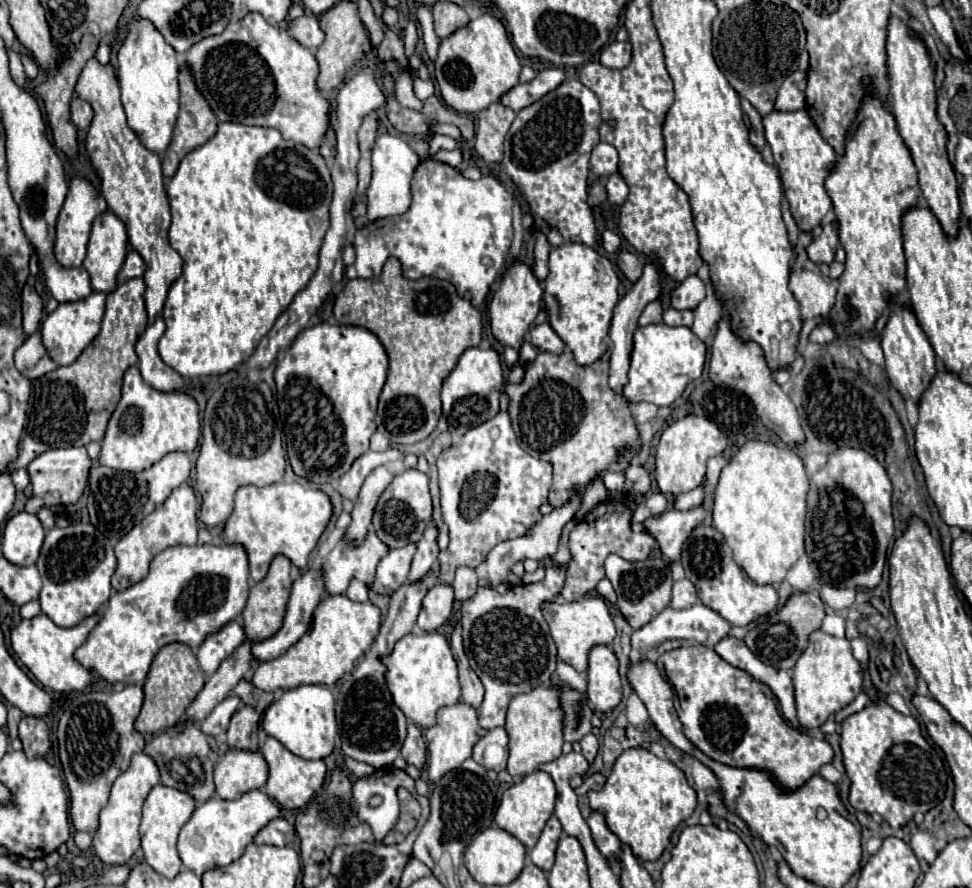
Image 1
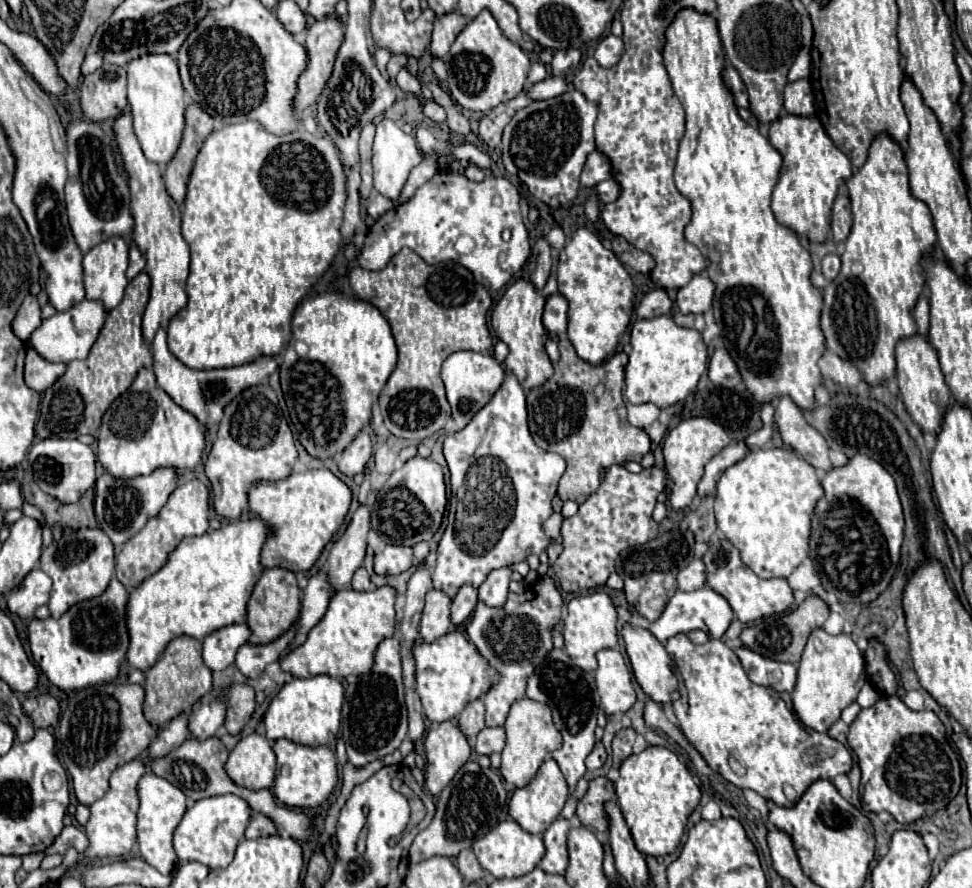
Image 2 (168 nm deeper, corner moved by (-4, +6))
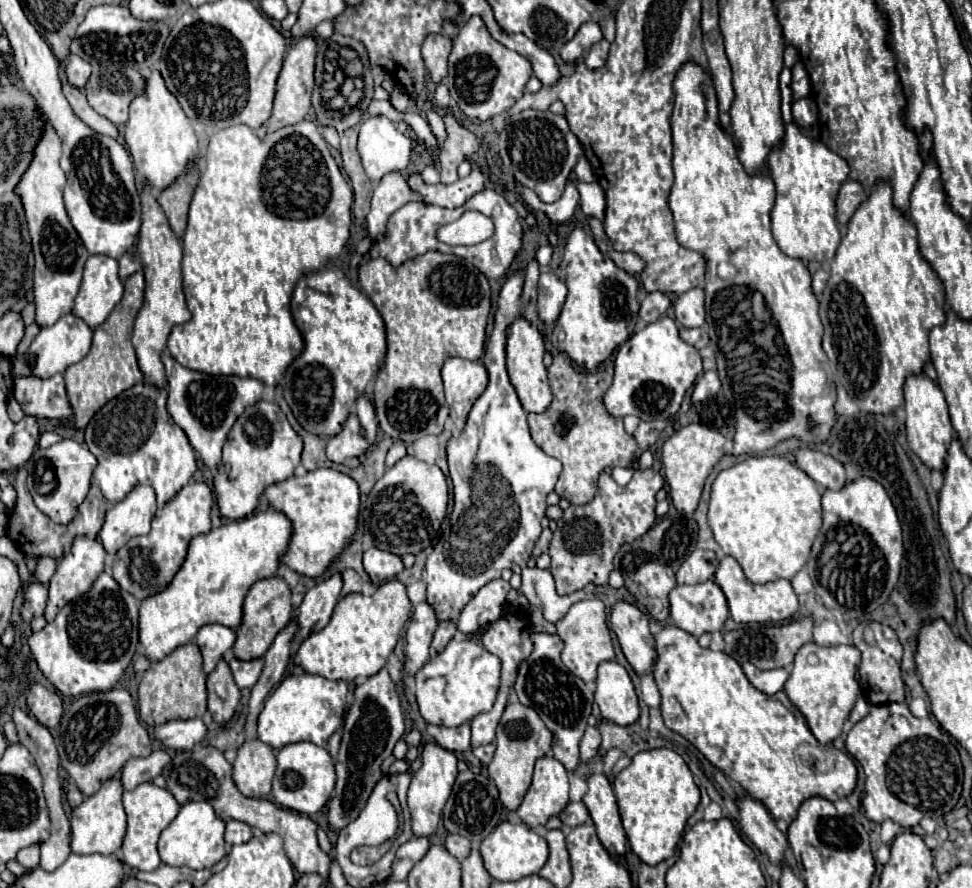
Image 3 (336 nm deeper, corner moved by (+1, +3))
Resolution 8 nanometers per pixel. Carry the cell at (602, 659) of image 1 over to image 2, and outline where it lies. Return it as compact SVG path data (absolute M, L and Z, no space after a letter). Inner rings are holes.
M602 649L596 653L596 693L606 715L624 713L636 701L630 671L618 649Z

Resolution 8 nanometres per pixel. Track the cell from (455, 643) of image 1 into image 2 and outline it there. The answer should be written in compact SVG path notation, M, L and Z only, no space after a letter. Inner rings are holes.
M482 697L470 701L464 711L458 715L458 725L468 739L474 739L484 729L484 701Z

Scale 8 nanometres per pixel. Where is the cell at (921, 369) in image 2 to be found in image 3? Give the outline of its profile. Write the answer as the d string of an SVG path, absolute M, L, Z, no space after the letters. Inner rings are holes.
M925 374L911 376L905 384L905 412L907 412L907 442L909 448L921 458L921 462L931 468L945 472L945 458L951 440L955 438L955 430L951 426L947 414L947 402L939 386L935 386Z

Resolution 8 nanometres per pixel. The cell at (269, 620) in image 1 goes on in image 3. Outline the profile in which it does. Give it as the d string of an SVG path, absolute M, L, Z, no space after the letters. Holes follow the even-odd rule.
M279 576L259 580L251 586L247 592L245 604L243 604L243 622L237 628L237 640L235 640L235 658L237 660L255 660L263 658L267 648L273 644L275 636L291 622L293 606L291 606L291 590L287 582Z

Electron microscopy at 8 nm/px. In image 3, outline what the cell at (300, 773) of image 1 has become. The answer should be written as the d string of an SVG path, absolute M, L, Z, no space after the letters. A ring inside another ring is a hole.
M297 742L277 752L277 772L273 778L272 795L274 801L283 808L311 816L327 804L333 788L335 788L335 768L333 758L325 748L313 742Z

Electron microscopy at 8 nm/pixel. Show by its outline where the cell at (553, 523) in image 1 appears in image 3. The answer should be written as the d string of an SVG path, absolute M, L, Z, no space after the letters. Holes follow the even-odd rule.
M499 578L489 582L485 588L481 588L473 600L463 608L459 620L457 620L457 630L465 636L475 634L479 628L485 628L487 624L495 622L501 618L501 604L505 602L511 586L509 582Z

